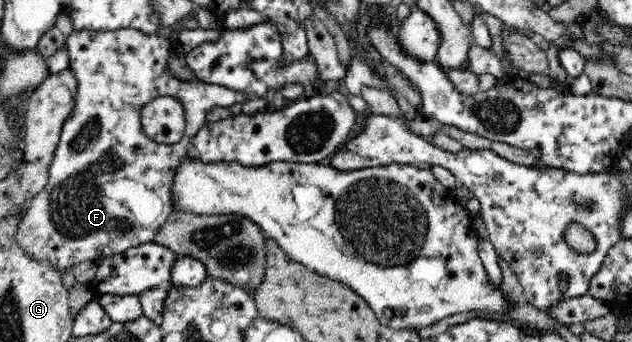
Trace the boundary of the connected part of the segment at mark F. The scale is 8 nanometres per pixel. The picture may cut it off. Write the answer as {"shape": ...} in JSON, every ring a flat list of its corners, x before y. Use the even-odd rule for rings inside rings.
{"shape":[[122,28,117,30,106,31,90,31,90,30,74,30,66,38,66,49,68,50,68,57,70,60,70,69,73,71,75,78,78,82,77,94,75,96,75,106,71,111,69,117,67,117,66,123,63,124,60,134,60,139,51,161,49,172,49,178,47,185,43,192,39,192,32,198,26,205,27,210,23,214,23,220,18,226,18,242,19,247,23,247,23,251,27,251,27,255,31,255,33,259,40,260,40,262,48,262,53,268,56,268,59,272,63,270,72,269,75,265,82,263,83,261,99,261,115,256,115,254,121,254,125,250,129,250,132,247,141,246,143,244,153,243,156,232,159,227,170,218,172,212,175,210,171,198,171,188,173,188,173,179,175,179,175,171,178,169,180,162,187,156,188,146,191,139,203,128,203,124,207,121,207,112,211,108,230,108,237,102,247,102,252,96,248,96,244,92,237,92,231,90,226,86,219,86,215,84,209,84,201,81,189,81,179,80,173,78,168,72,167,61,171,53,182,54,180,50,180,44,177,38,171,38,170,35,163,35,157,32,153,34,145,34,141,30,135,30,134,28],[159,97,172,97,182,105,185,113,185,130,184,135,179,142,175,144,163,144,152,141,143,130,142,120,140,113,142,108,149,104,152,100]]}

